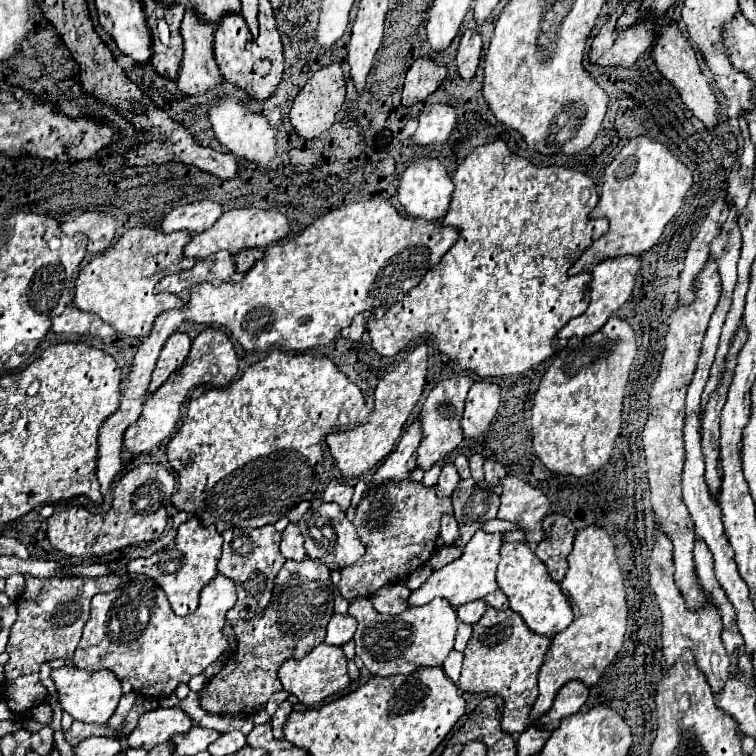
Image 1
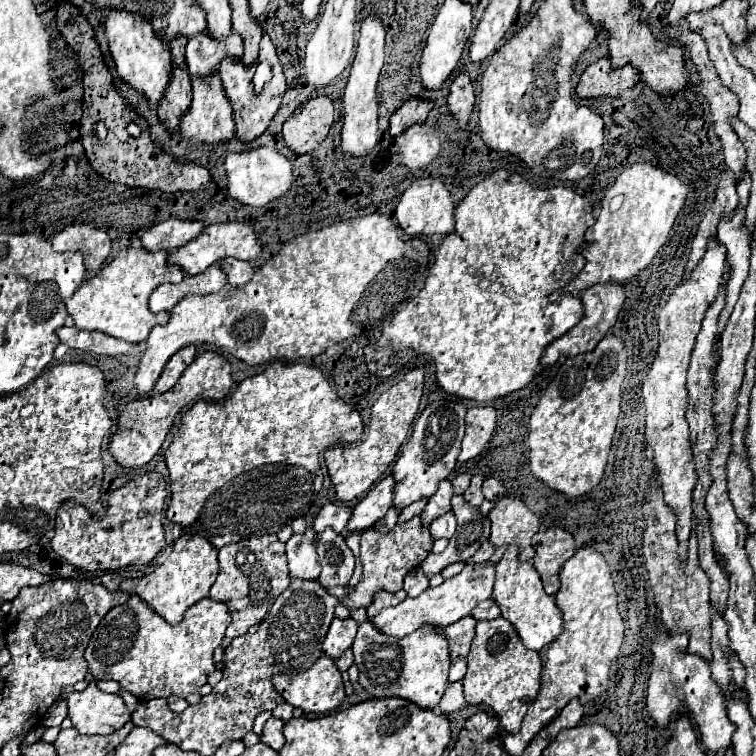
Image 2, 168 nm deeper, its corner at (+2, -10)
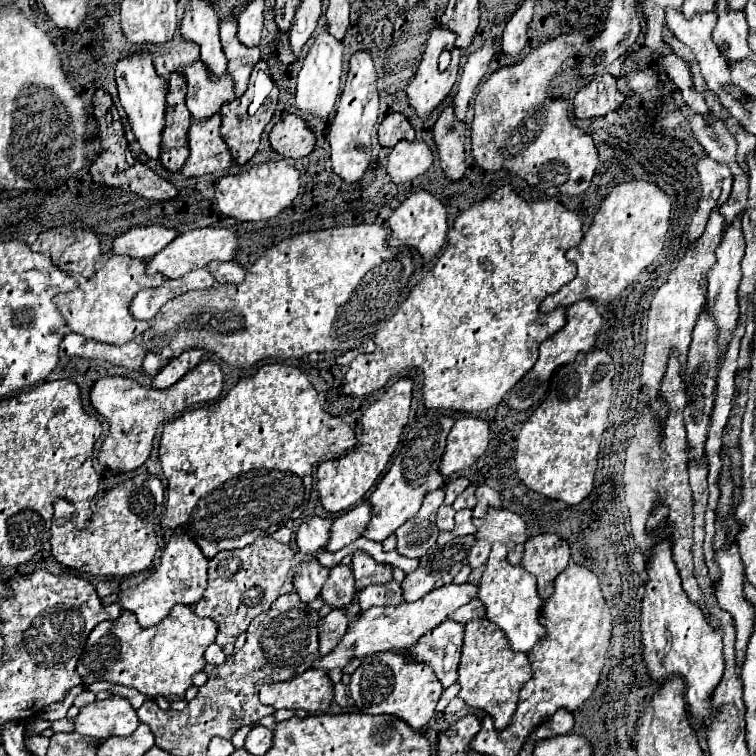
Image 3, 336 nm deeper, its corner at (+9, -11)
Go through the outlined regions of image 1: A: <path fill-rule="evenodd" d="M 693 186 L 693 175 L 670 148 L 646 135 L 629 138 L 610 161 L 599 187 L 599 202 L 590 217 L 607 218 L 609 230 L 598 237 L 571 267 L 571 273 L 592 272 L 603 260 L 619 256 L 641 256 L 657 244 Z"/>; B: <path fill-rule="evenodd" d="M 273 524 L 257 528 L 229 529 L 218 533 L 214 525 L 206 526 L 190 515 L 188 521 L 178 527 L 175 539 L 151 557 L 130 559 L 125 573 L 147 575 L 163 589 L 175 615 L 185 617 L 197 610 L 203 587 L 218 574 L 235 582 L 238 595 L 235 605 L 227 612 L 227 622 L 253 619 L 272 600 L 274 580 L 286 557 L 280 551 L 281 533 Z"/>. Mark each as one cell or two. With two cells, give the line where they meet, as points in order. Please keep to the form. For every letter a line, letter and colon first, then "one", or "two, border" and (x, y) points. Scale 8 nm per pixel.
A: one
B: two, border (221, 534), (221, 555), (216, 564), (216, 571), (218, 573)

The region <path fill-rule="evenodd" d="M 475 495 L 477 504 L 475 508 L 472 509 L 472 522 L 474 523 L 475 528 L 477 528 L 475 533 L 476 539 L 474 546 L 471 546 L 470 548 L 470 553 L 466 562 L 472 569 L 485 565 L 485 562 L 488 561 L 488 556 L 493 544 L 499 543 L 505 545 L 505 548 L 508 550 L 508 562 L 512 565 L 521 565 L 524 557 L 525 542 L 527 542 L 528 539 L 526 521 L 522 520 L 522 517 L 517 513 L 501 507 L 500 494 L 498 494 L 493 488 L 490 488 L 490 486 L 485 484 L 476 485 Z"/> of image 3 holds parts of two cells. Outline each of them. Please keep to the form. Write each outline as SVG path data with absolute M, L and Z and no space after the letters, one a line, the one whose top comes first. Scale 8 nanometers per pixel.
M476 485L475 495L477 504L475 508L472 509L472 514L475 518L483 518L489 506L497 508L501 507L500 494L488 485Z
M489 506L483 518L473 517L472 522L477 528L476 539L466 559L472 569L485 565L494 543L505 545L510 564L521 565L528 539L527 524L522 517L503 507Z

